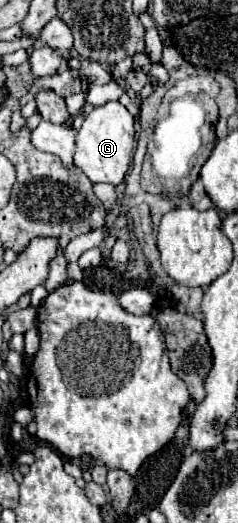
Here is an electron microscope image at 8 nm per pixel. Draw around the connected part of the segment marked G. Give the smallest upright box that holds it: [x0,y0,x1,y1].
[74,101,136,185]

